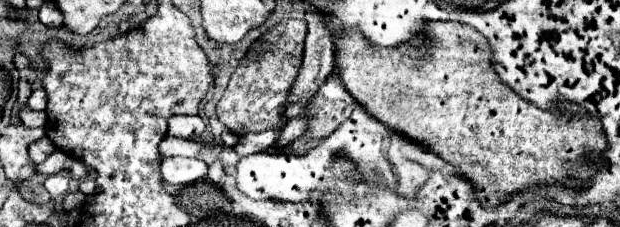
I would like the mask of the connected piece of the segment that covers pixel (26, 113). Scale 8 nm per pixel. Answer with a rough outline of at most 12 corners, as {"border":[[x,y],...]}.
{"border":[[22,107],[20,119],[26,129],[44,127],[46,113]]}

